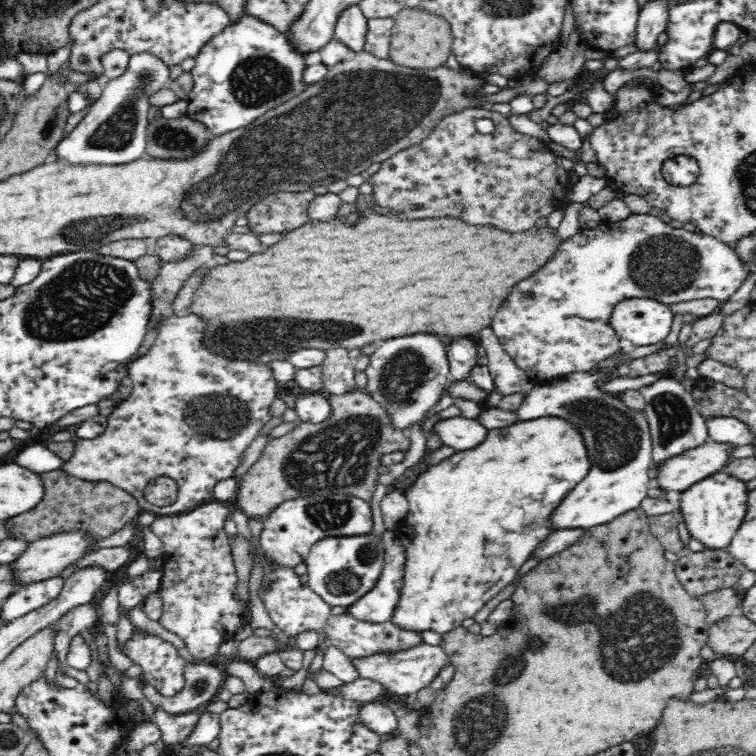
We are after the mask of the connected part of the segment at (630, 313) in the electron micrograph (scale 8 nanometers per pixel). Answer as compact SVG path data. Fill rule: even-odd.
M630 298L616 304L610 325L620 339L629 340L636 347L644 347L664 341L672 328L674 312L670 306L656 299Z

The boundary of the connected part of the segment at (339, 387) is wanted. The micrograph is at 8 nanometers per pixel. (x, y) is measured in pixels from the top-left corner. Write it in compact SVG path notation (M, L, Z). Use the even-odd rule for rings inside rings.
M331 349L327 352L322 371L322 392L342 395L357 390L354 383L355 362L348 357L346 349Z

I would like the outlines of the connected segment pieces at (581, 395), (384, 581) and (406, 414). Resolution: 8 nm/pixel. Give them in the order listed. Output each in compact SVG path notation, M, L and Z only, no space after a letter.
M575 372L550 381L545 385L535 385L515 414L518 422L542 418L542 416L562 416L570 422L576 422L586 436L592 470L549 514L549 529L552 531L578 530L578 528L585 530L608 524L624 512L640 507L642 500L648 496L649 484L652 480L652 468L654 468L648 421L644 413L630 411L628 407L624 408L625 405L622 400L616 400L612 395L604 395L598 386L598 380L601 376L588 375L588 372Z
M386 529L382 535L386 547L386 564L378 578L379 582L370 592L348 607L348 614L352 617L374 624L392 620L404 588L405 548L399 544L393 530Z
M416 334L403 338L389 339L379 343L376 352L370 356L370 364L366 368L366 388L363 390L372 398L372 401L380 404L388 412L387 417L396 430L408 433L414 424L420 423L424 416L436 407L446 388L450 385L448 357L446 357L446 345L436 339L436 335Z

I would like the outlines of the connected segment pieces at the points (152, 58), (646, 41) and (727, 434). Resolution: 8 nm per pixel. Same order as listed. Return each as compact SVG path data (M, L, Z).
M148 51L134 53L129 56L128 66L120 76L102 82L100 96L95 103L86 110L82 123L57 144L57 154L61 162L72 165L100 164L120 166L130 164L134 160L140 160L147 156L146 132L149 126L148 113L151 107L150 98L160 90L167 88L171 82L170 68L160 57L150 54Z
M665 1L646 2L643 9L639 12L639 19L636 25L636 34L633 44L636 45L638 52L650 52L658 48L658 37L662 31L666 31L669 21L669 7Z
M710 418L705 422L709 436L716 442L742 446L748 445L753 438L748 427L735 418Z

